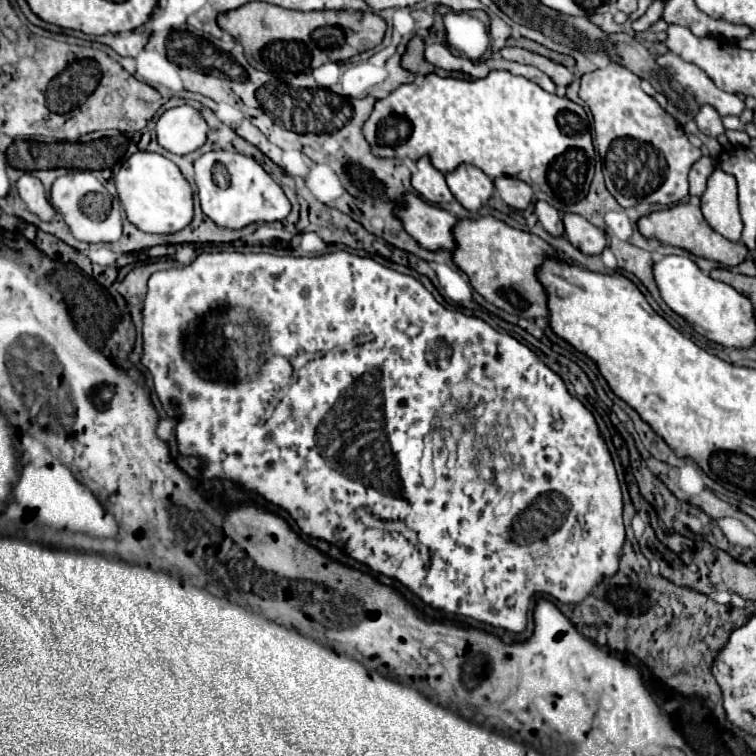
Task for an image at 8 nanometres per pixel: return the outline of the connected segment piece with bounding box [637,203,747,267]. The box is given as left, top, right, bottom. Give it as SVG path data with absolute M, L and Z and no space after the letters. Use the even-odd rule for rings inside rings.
M679 203L675 207L645 215L645 217L641 217L637 221L637 229L647 239L657 239L661 243L667 243L667 245L673 245L673 247L681 247L681 249L685 249L685 251L689 251L689 253L693 253L697 257L705 257L705 259L717 261L717 263L721 263L725 267L739 265L747 257L747 247L743 243L727 241L717 231L713 231L707 225L707 221L703 219L701 209L697 205L691 205L691 203Z

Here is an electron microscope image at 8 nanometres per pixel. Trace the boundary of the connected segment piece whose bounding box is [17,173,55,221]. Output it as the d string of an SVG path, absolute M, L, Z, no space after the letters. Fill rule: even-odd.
M23 173L21 179L17 181L17 191L19 191L19 197L23 199L23 203L27 205L27 209L31 213L35 213L37 217L41 217L41 221L53 219L55 209L47 201L45 189L37 177L33 177L31 173Z

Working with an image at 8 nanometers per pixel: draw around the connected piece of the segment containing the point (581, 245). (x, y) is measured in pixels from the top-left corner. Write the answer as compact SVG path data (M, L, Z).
M567 213L567 215L563 215L563 225L565 225L565 237L581 253L599 255L607 247L605 233L599 227L595 227L593 223L585 221L585 217Z

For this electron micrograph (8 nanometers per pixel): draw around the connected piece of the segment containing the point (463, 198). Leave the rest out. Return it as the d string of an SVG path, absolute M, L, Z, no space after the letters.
M459 165L455 171L445 175L445 181L453 197L471 213L475 213L495 191L493 181L473 165Z

